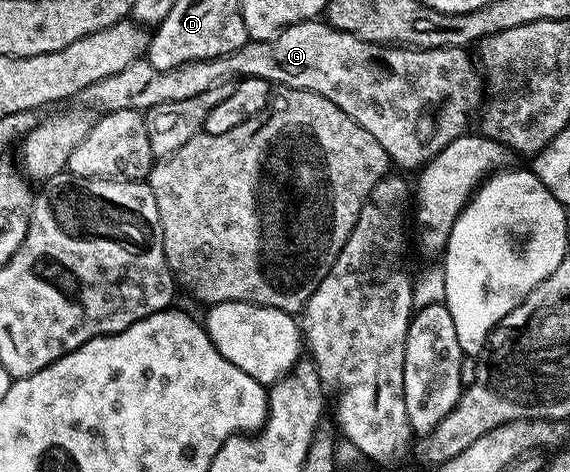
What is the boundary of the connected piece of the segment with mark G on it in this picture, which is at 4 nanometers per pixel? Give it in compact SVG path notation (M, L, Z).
M314 18L284 27L272 39L253 39L243 43L241 47L234 49L234 53L229 55L203 59L202 61L190 61L186 65L178 65L174 69L166 69L165 71L154 69L154 65L150 65L147 58L135 59L133 63L126 65L126 69L122 69L122 73L114 73L114 77L102 77L102 81L94 81L94 85L82 89L78 99L79 102L84 102L81 104L85 108L91 109L96 113L107 113L117 111L118 109L130 109L131 111L143 113L149 111L154 105L166 105L166 101L186 101L186 97L194 97L197 93L206 93L206 89L214 89L223 83L231 84L233 81L242 79L267 79L269 83L277 88L302 89L310 93L318 93L318 97L326 97L326 101L334 101L334 105L338 105L338 109L342 109L342 113L346 113L354 121L358 121L358 125L362 125L366 129L366 133L370 133L370 137L374 137L374 141L378 141L378 145L382 145L382 149L388 154L389 160L395 166L397 163L400 167L416 167L415 169L420 169L424 167L429 159L433 159L439 151L446 149L446 145L450 145L450 141L454 141L459 135L465 134L469 130L468 114L472 110L475 112L485 98L486 87L482 82L481 72L478 70L473 56L471 54L468 56L468 54L469 52L462 47L402 47L399 45L385 45L383 43L368 43L365 39L354 37L354 33L339 31L334 29L327 21Z

